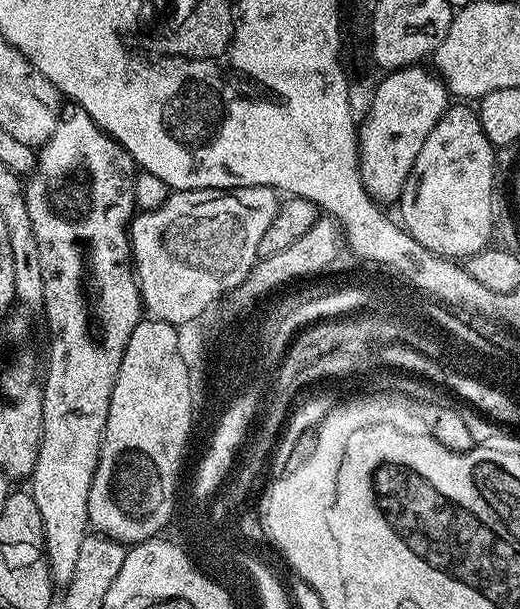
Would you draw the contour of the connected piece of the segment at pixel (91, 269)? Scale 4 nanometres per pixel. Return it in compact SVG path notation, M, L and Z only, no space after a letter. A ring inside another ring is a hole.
M70 103L59 112L56 131L44 142L36 153L36 178L38 181L27 180L26 206L28 219L32 219L32 231L36 235L36 243L40 247L40 268L44 274L44 303L42 309L46 313L46 325L50 328L50 358L44 361L44 380L42 381L42 443L38 446L36 467L28 479L28 492L36 499L36 507L40 507L42 530L46 536L46 562L50 565L50 575L55 586L64 587L72 579L72 571L76 571L76 558L80 556L80 543L88 536L90 520L88 519L88 491L92 487L92 475L96 471L96 463L102 446L104 427L108 423L108 407L112 403L112 387L116 383L116 375L120 371L120 363L124 359L124 351L128 347L128 339L138 322L143 320L142 297L138 294L138 281L134 278L134 266L130 256L130 235L128 226L135 216L134 179L136 166L132 155L116 139L107 135L97 123L80 106Z

